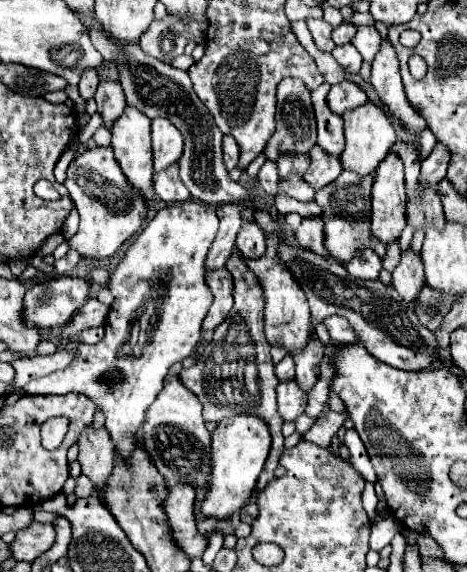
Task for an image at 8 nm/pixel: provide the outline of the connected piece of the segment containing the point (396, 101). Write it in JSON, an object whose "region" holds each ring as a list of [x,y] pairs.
{"region":[[[387,38],[381,42],[381,48],[375,54],[373,70],[371,70],[371,84],[375,86],[379,98],[387,104],[389,112],[395,114],[411,134],[419,136],[425,130],[425,126],[427,126],[425,120],[421,116],[417,116],[417,112],[411,108],[411,104],[403,92],[397,52]]]}

